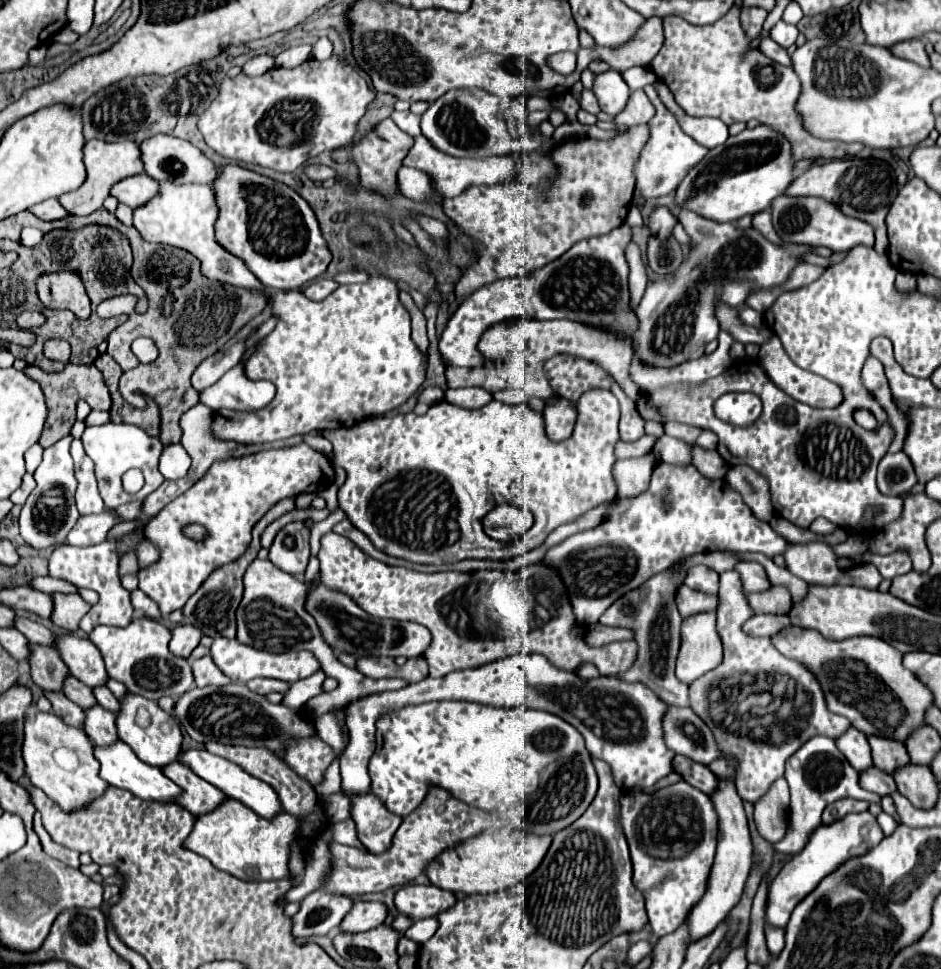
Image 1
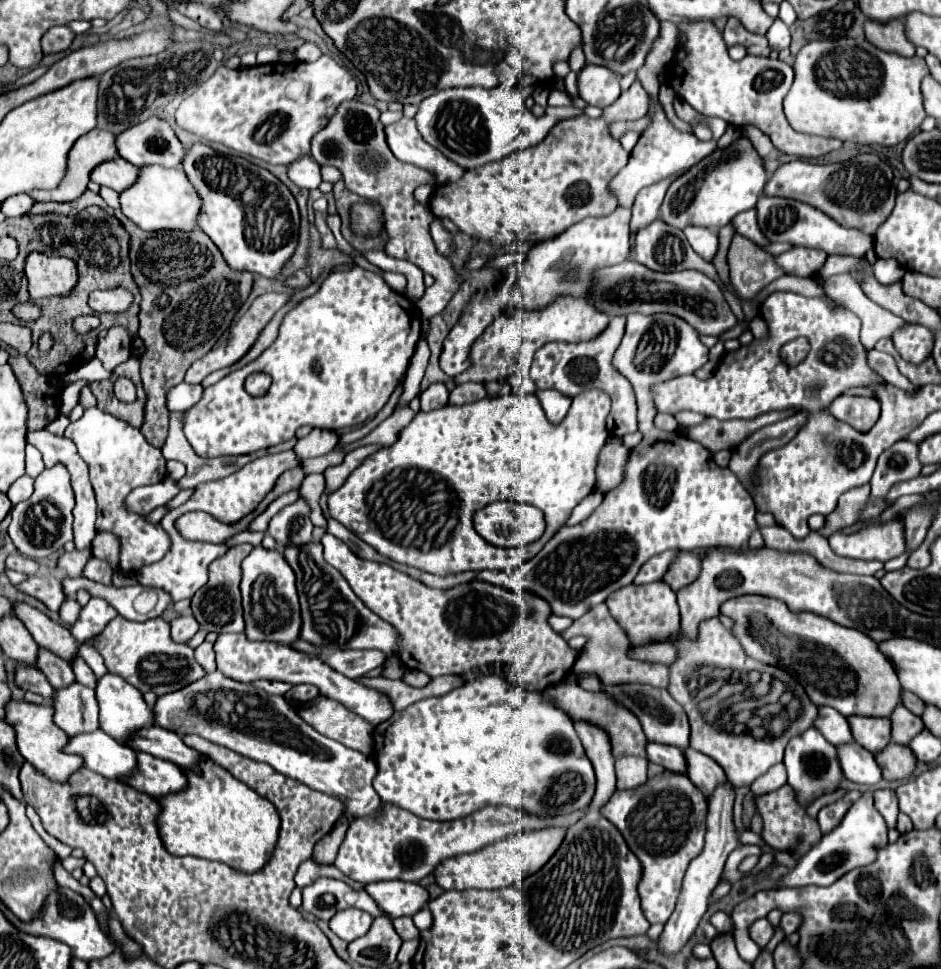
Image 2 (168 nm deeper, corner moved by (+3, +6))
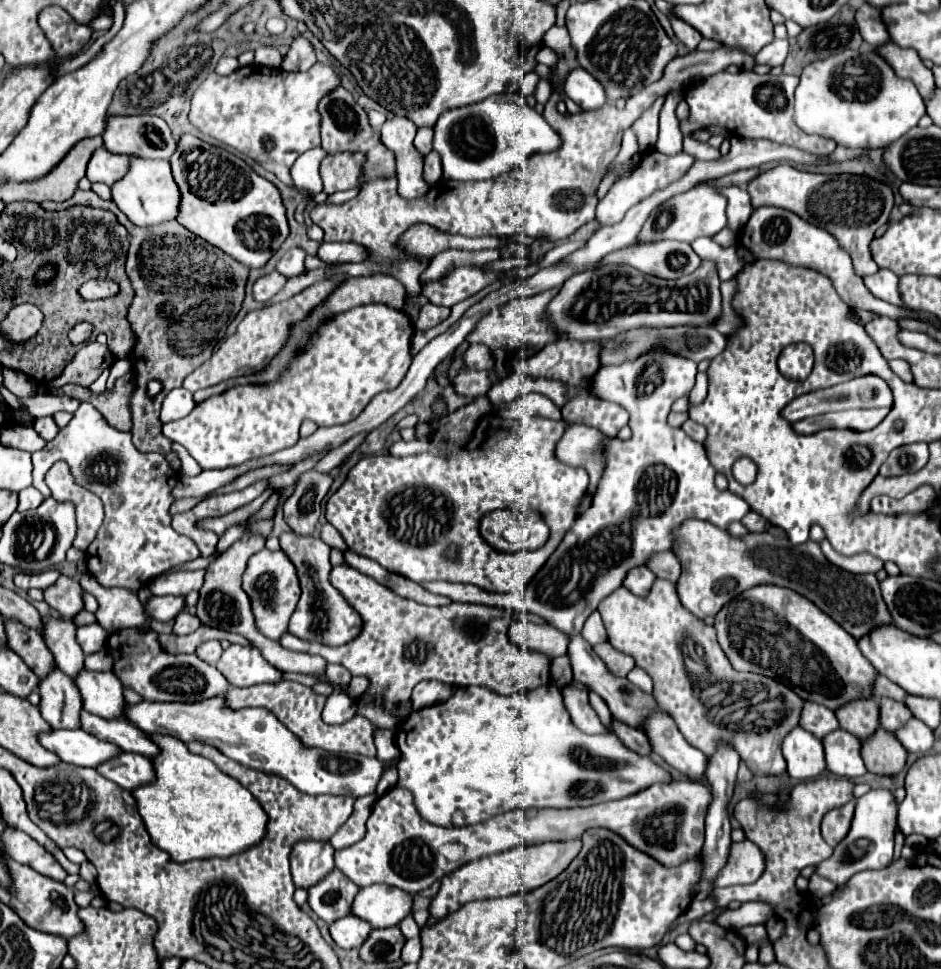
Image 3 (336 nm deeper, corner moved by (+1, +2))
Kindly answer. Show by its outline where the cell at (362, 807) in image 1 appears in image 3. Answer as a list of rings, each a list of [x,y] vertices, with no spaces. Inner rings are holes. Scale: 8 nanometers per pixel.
[[[224,694],[222,696],[212,696],[212,698],[202,700],[202,702],[162,704],[162,702],[146,702],[144,700],[136,706],[126,704],[126,718],[130,722],[134,722],[138,728],[142,728],[146,734],[170,734],[170,736],[176,736],[182,742],[198,740],[198,742],[210,744],[210,746],[218,748],[224,756],[240,762],[242,766],[262,770],[262,772],[268,772],[268,774],[276,774],[276,776],[288,780],[294,788],[298,788],[304,794],[346,794],[346,796],[352,796],[352,798],[374,794],[376,784],[380,780],[380,774],[382,774],[382,768],[384,768],[384,764],[378,758],[368,758],[368,756],[360,756],[360,754],[336,754],[336,752],[328,752],[328,750],[322,750],[322,748],[310,748],[310,746],[302,744],[300,738],[296,734],[292,734],[268,708],[232,710],[226,704]]]

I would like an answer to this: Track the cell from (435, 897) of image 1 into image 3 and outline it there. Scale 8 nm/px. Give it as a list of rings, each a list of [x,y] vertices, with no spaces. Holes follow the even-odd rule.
[[[372,884],[360,888],[354,898],[354,916],[366,920],[372,928],[390,928],[400,924],[408,914],[412,914],[412,896],[400,888],[390,888],[386,884]]]

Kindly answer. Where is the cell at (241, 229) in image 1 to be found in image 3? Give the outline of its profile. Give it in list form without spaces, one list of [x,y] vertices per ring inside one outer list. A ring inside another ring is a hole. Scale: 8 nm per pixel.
[[[190,134],[178,140],[170,164],[182,192],[182,212],[176,220],[236,262],[248,268],[264,268],[290,234],[280,190],[258,176],[242,158]]]

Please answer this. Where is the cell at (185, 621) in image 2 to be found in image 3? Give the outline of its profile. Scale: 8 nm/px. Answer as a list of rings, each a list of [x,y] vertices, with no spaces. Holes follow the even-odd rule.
[[[182,610],[182,612],[174,618],[174,634],[176,634],[176,636],[186,636],[186,634],[192,634],[198,626],[200,626],[198,616],[190,614],[188,610]]]

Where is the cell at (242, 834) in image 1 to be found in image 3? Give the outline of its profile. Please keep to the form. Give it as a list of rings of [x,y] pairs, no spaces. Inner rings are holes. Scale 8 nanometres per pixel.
[[[152,736],[152,740],[162,748],[158,760],[152,760],[156,780],[154,784],[136,788],[132,794],[146,830],[158,848],[168,852],[176,862],[190,862],[230,858],[262,842],[268,816],[242,784],[226,776],[210,760],[192,754],[174,736]]]

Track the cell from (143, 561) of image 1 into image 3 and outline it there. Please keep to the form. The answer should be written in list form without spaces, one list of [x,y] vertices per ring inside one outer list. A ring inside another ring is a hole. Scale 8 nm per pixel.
[[[88,402],[80,404],[80,408],[78,408],[78,412],[74,412],[74,418],[70,420],[70,424],[61,428],[52,442],[48,442],[40,452],[32,454],[34,486],[42,492],[42,496],[50,496],[50,488],[44,482],[44,474],[56,460],[66,460],[66,458],[68,458],[68,464],[70,464],[78,484],[90,488],[104,502],[104,522],[96,534],[96,540],[90,544],[90,548],[86,552],[90,574],[96,576],[96,580],[102,586],[122,586],[122,588],[138,590],[146,582],[156,578],[158,574],[166,572],[168,568],[200,556],[196,544],[190,538],[174,532],[170,526],[168,508],[174,502],[174,500],[170,500],[170,490],[178,482],[178,472],[166,464],[162,454],[156,454],[156,452],[144,454],[144,452],[136,450],[136,446],[132,444],[132,434],[112,428],[104,420],[104,416],[98,410],[94,410],[94,406]]]

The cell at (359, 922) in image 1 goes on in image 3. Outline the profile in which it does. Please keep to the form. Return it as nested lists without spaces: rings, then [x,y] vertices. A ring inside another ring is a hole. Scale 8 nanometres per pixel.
[[[350,914],[350,916],[344,916],[336,922],[330,924],[330,934],[332,934],[332,940],[340,946],[340,948],[360,948],[368,934],[370,934],[372,926],[366,922],[366,920],[358,920],[358,916]]]

